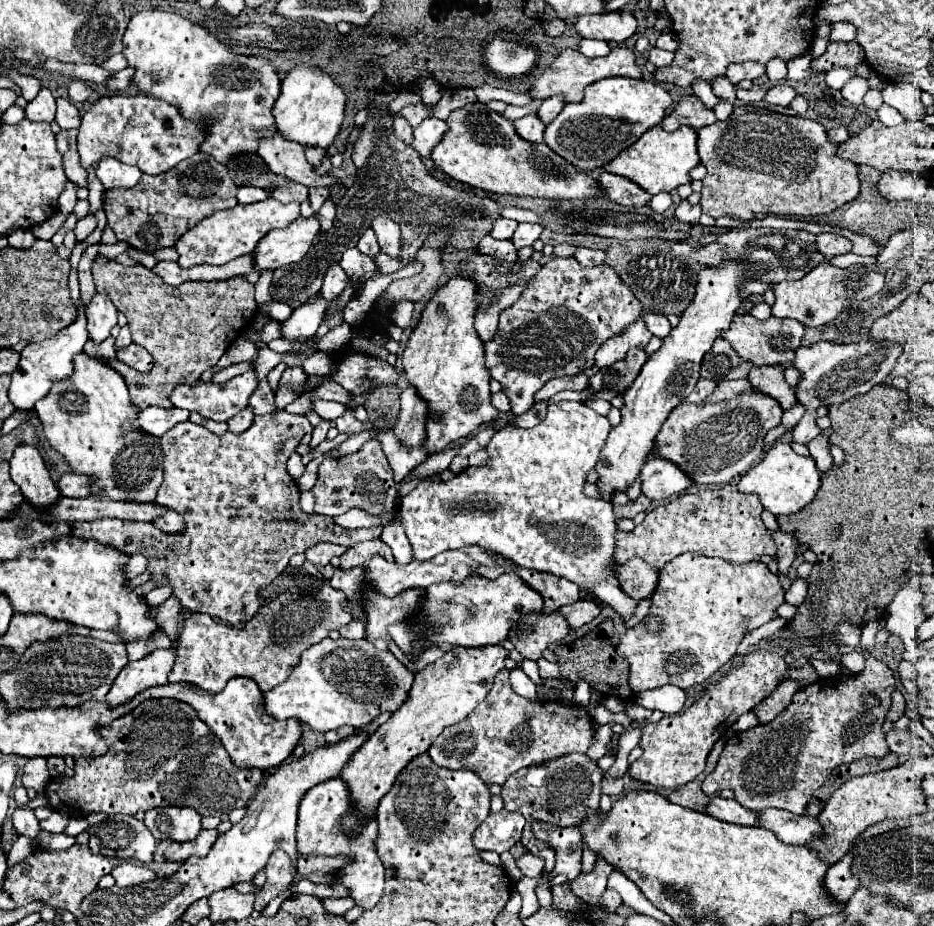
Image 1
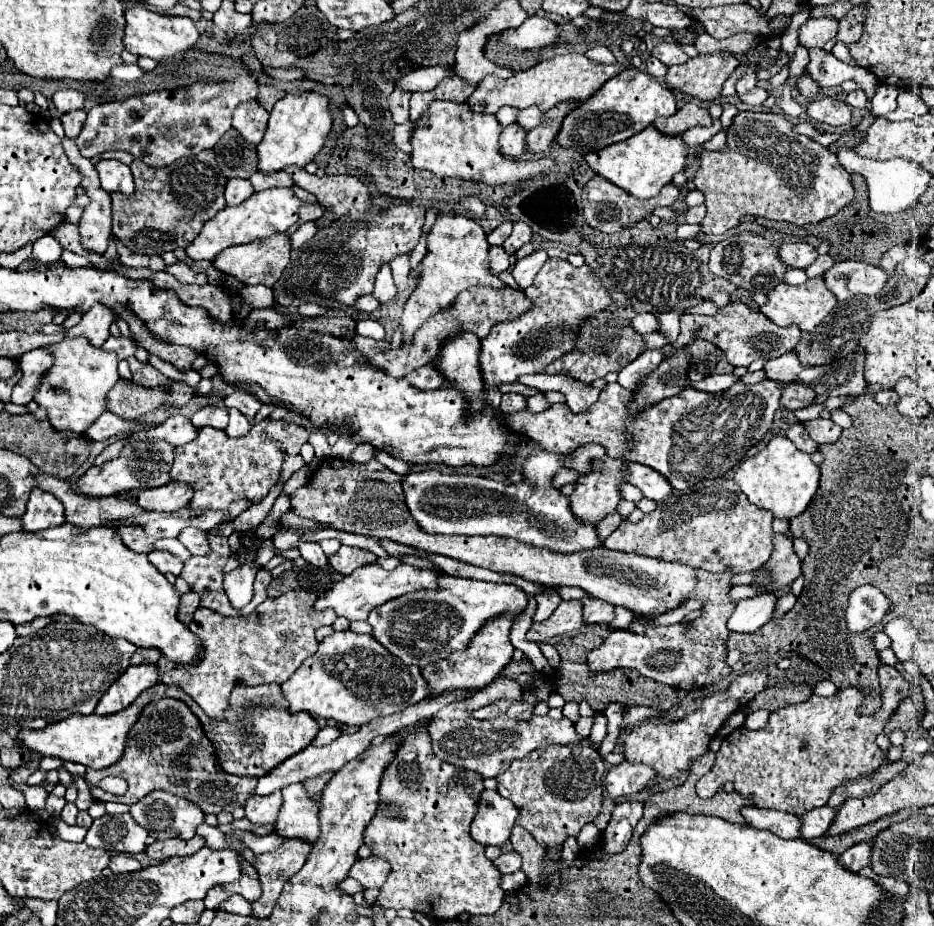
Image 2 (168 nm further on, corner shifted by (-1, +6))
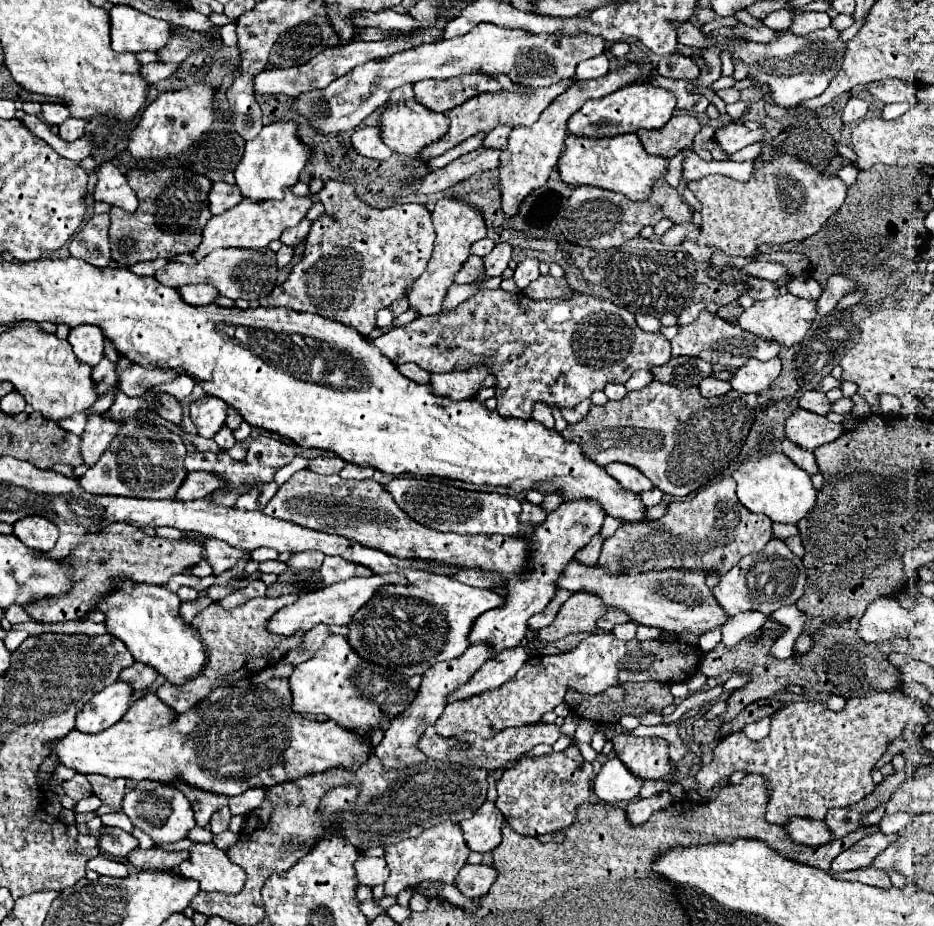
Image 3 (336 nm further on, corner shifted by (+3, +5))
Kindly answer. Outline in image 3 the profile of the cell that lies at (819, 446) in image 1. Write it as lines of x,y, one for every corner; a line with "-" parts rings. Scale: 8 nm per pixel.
798,408
786,420
786,438
804,450
814,450
842,436
844,426
830,422
826,416

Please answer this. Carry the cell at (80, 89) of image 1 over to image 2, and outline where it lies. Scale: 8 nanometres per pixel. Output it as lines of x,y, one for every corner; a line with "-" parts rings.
62,89
62,91
56,91
54,97
52,97
54,107
58,109
58,113
68,113
68,111
82,109
84,99
86,99
86,93
76,91
76,89

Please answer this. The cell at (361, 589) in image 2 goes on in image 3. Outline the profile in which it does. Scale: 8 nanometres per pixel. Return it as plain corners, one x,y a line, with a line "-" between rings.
374,574
368,578
348,578
344,582
330,584
322,590
300,594
294,604
288,604
282,610
278,610
272,616
272,620
268,620
266,628
272,634
294,636
300,632
310,632
316,624
350,624
356,610
360,610
374,596
376,588
382,588
384,584
404,584
404,578
400,574

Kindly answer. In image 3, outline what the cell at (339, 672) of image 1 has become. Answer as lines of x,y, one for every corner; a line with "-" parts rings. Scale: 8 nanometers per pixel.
328,636
324,644
318,648
318,652
308,662
298,664
290,676
290,688
292,688
292,698
294,698
292,710
300,714
312,714
312,716
324,714
330,720
334,720
338,726
344,726
348,730
368,730
368,728
380,726
384,718
396,718
398,714
402,714
414,700
420,680
422,676
408,678
408,676
400,676
398,672
394,674
382,666
368,664
366,660
360,660
356,652
352,652
344,636

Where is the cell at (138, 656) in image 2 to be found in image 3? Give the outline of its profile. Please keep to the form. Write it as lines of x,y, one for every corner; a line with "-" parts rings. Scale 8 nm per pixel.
136,662
130,668
126,668
124,672
120,672
120,676
118,676
118,680
126,682
132,690
148,688
156,678
158,678
158,672
154,668
148,668
146,664
136,664

